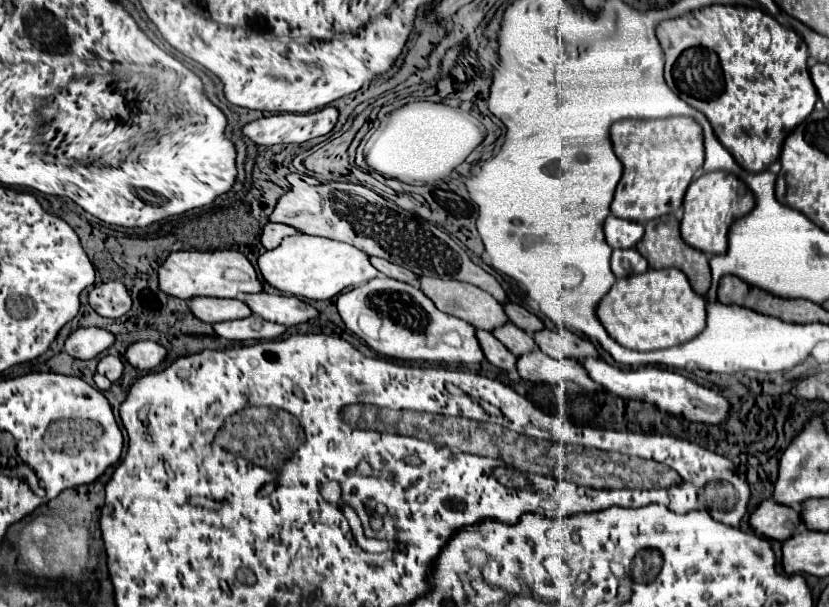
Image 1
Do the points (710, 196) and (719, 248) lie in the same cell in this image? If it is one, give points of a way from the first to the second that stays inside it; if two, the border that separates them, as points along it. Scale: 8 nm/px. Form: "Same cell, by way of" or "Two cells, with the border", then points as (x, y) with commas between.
Same cell, by way of (725, 209)

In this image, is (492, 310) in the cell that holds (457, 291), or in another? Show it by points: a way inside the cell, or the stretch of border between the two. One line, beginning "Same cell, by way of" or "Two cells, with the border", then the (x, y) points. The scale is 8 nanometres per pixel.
Same cell, by way of (473, 308)

